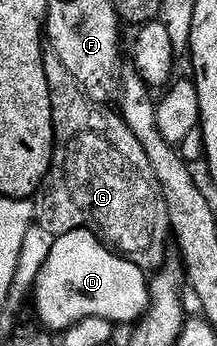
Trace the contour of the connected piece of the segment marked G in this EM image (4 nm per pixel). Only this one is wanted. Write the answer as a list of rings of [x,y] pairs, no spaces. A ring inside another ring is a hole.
[[[50,51],[44,52],[43,66],[45,67],[45,79],[49,87],[49,107],[51,108],[51,122],[55,132],[55,146],[51,152],[50,166],[47,168],[43,181],[33,197],[35,202],[35,223],[44,227],[44,229],[55,236],[68,233],[72,229],[88,228],[98,237],[100,244],[104,244],[114,252],[128,257],[138,269],[144,271],[158,270],[168,260],[167,241],[169,245],[169,238],[173,232],[169,223],[169,215],[167,214],[165,195],[161,195],[161,183],[157,183],[157,175],[153,175],[153,167],[149,167],[149,159],[145,159],[145,151],[141,151],[141,143],[137,143],[137,135],[133,135],[133,131],[129,131],[127,124],[124,123],[122,117],[119,116],[118,112],[110,104],[94,101],[75,82],[73,75],[69,75],[69,71],[65,71],[65,63],[61,63],[61,59],[57,59],[55,53]]]

